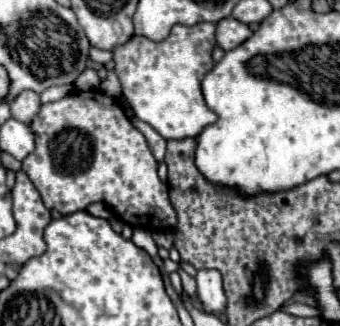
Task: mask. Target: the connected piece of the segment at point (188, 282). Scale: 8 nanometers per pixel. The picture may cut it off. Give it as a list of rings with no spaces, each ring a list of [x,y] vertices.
[[[180,268],[178,270],[178,273],[181,277],[183,290],[190,296],[191,299],[197,300],[197,294],[196,294],[196,282],[193,277],[191,277],[189,274],[185,273],[185,271]]]

